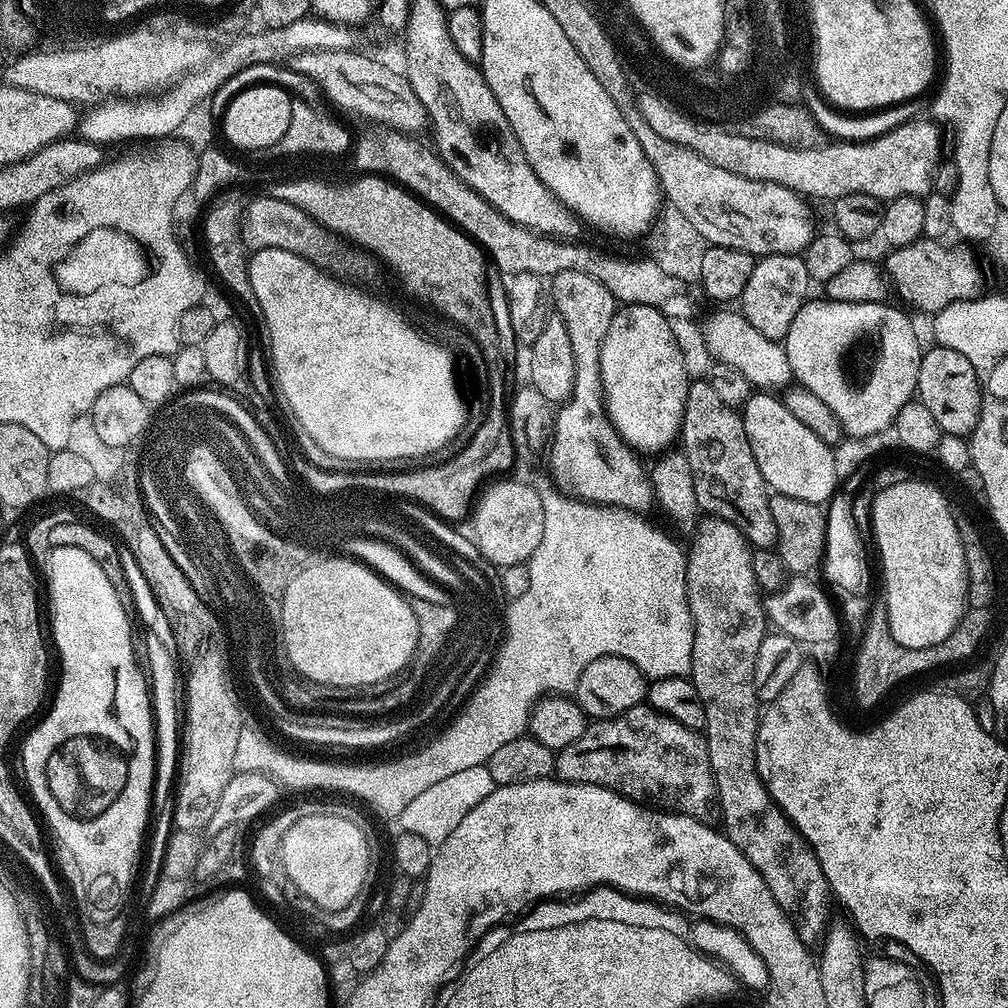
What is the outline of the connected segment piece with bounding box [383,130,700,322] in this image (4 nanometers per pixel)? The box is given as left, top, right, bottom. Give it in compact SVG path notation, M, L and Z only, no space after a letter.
M385 131L384 152L388 152L388 164L396 168L396 174L392 180L397 185L409 188L407 191L413 196L420 197L425 204L436 209L446 220L451 220L456 227L462 229L467 236L472 237L485 253L490 257L491 263L504 276L513 276L523 272L533 272L541 278L551 278L559 272L566 270L578 270L578 274L586 274L594 278L594 282L602 282L610 294L621 305L637 304L638 306L654 306L668 319L673 321L687 321L695 317L696 300L700 298L699 289L689 282L682 281L669 275L653 258L647 260L631 260L628 256L615 256L612 252L603 252L592 244L572 244L571 239L557 238L551 235L541 235L531 228L523 228L510 218L503 216L495 206L486 202L468 183L458 178L448 169L440 157L434 157L436 152L428 156L433 149L427 152L424 149L429 146L414 138L408 144L408 136L399 140L393 131Z

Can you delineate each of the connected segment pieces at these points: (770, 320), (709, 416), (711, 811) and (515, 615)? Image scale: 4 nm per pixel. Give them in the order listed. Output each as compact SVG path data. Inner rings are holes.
M770 254L759 257L754 266L754 274L746 282L746 290L742 290L738 301L739 311L744 313L746 322L759 330L765 338L783 341L790 330L790 322L794 322L794 314L809 299L810 281L803 255Z
M707 379L689 383L679 439L682 444L684 440L682 451L694 474L694 494L701 509L733 524L753 549L775 549L778 526L770 514L770 489L758 470L754 450L750 450L743 415L722 402ZM712 480L716 480L716 500L712 500Z
M647 702L609 720L589 723L577 740L556 752L554 776L565 784L593 784L599 788L608 788L630 800L643 802L660 810L678 812L681 816L689 816L703 824L715 825L720 812L707 739L699 731L687 728L682 722L660 712Z
M549 486L548 489L543 489L540 492L540 501L542 502L542 514L544 515L544 525L542 526L542 542L538 542L538 550L534 550L534 554L528 559L527 565L530 570L530 586L526 590L526 594L522 594L522 598L511 601L507 606L508 608L508 628L506 624L506 631L502 636L502 643L499 645L498 651L495 654L495 659L492 661L490 667L487 670L486 675L482 680L472 689L471 695L462 705L462 710L455 713L456 716L444 729L440 732L440 737L437 740L428 740L427 743L423 745L424 749L434 758L438 758L438 768L446 774L455 774L460 773L461 770L469 769L472 766L484 766L487 765L490 754L495 754L496 751L501 746L506 746L506 742L514 742L514 738L525 735L528 732L528 717L532 714L532 707L536 705L537 700L541 699L545 694L568 694L573 691L578 682L578 678L582 674L582 670L586 666L590 666L590 662L594 662L594 658L602 658L603 656L621 656L626 658L630 662L634 662L634 666L638 666L638 670L642 670L642 674L648 677L649 681L674 678L675 676L687 677L692 670L692 647L694 646L694 626L692 625L692 615L690 614L690 606L688 605L688 591L684 583L686 582L686 574L688 573L688 558L685 552L685 549L682 547L679 548L666 533L663 532L660 528L655 528L648 520L643 520L641 513L639 511L633 510L631 508L619 508L613 507L611 504L592 504L586 500L577 499L574 496L568 495L564 491L561 491L555 486Z

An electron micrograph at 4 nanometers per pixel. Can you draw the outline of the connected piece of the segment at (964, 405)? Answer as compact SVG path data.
M932 346L929 352L927 349L920 357L916 391L919 400L930 409L930 414L934 414L941 433L971 437L978 426L984 393L978 374L974 366L970 366L970 358L966 358L966 354L939 346Z

